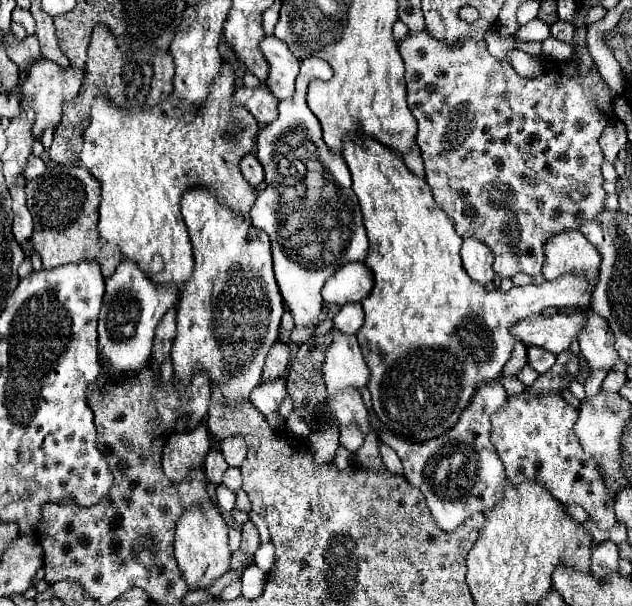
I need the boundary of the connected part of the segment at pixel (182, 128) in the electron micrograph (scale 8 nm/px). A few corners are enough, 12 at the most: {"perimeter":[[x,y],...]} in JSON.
{"perimeter":[[234,71],[194,119],[172,95],[94,99],[80,159],[100,239],[178,293],[192,275],[182,193],[242,217],[258,123]]}

